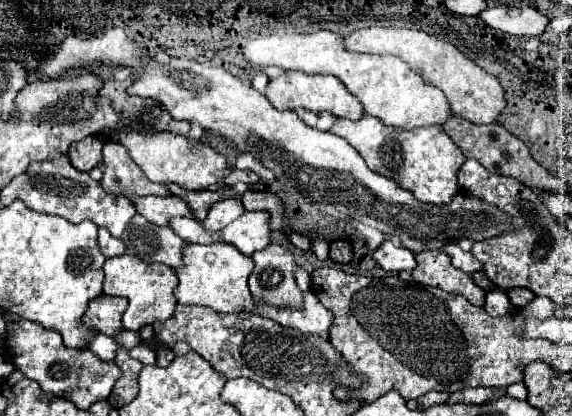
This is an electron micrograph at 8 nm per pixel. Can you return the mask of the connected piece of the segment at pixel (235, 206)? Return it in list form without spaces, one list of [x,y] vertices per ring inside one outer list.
[[[227,197],[227,199],[221,199],[209,207],[207,219],[203,223],[207,229],[219,231],[225,225],[229,225],[231,221],[235,221],[239,215],[243,215],[243,211],[245,209],[243,209],[239,197]]]

